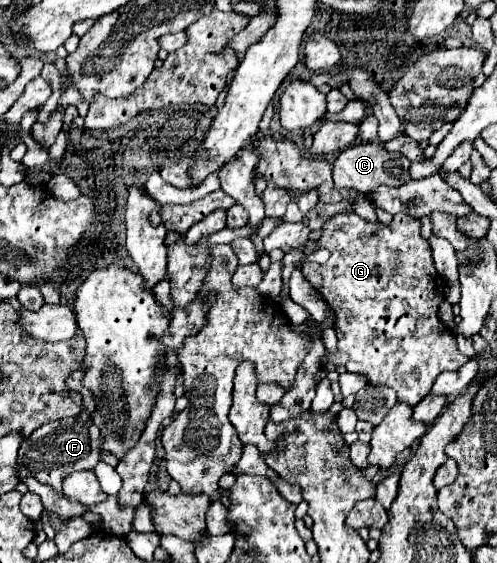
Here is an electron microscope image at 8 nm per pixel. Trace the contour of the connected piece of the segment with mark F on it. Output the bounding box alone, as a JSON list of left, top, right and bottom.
[17,415,103,491]

